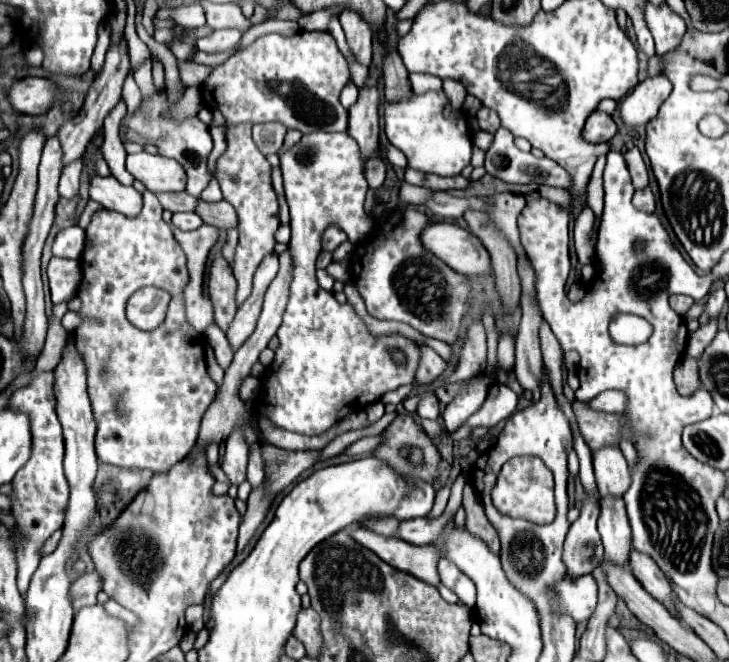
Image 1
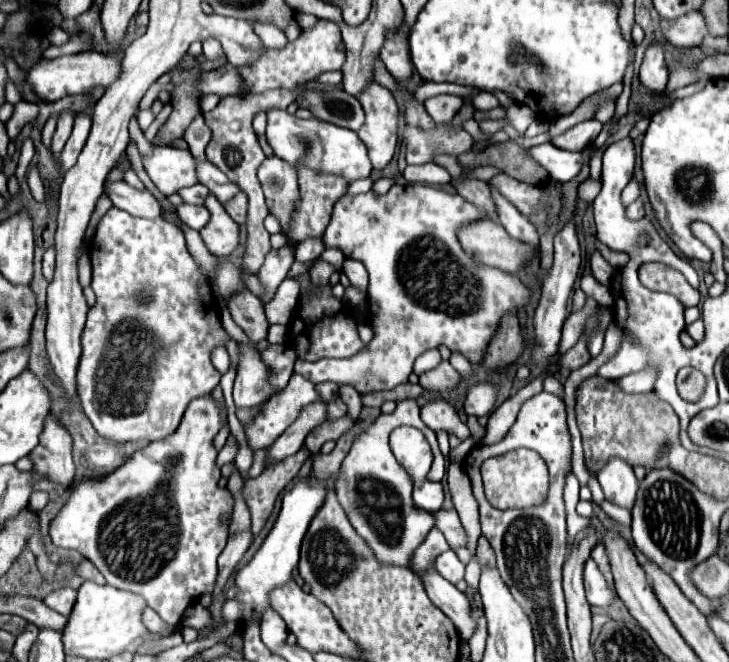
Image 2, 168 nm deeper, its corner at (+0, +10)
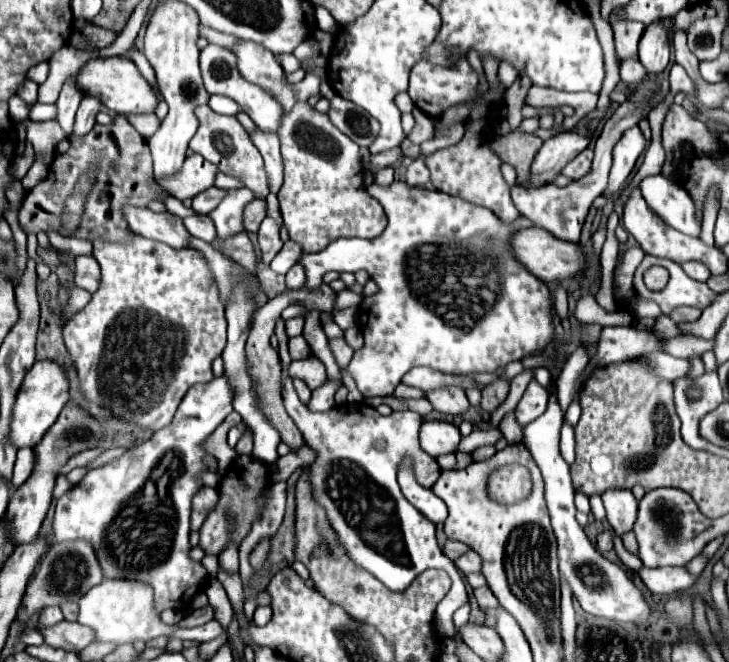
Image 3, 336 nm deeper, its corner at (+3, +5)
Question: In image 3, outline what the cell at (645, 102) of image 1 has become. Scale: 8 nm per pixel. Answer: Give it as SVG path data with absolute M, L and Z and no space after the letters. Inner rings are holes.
M669 19L653 23L645 29L639 41L639 59L647 69L647 75L659 75L669 65Z

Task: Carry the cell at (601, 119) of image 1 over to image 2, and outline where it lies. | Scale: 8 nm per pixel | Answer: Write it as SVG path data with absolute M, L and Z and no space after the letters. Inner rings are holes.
M592 118L592 120L586 120L586 122L572 126L564 134L556 136L552 140L552 144L556 148L562 148L562 150L584 150L592 140L596 140L600 130L602 130L602 124Z

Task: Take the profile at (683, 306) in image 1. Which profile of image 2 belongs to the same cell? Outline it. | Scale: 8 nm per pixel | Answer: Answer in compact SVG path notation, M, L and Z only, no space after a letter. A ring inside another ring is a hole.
M660 262L644 264L644 268L640 268L640 282L650 290L676 294L676 298L680 298L684 306L698 306L700 302L698 290L690 288L684 276L666 264Z

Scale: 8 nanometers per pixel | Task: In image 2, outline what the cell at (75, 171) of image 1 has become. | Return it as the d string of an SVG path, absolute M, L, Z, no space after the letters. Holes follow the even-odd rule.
M80 112L74 120L74 130L62 150L62 166L64 170L72 168L72 164L76 164L76 156L82 152L82 146L88 138L88 132L90 132L90 126L92 126L92 116L86 114L86 112Z

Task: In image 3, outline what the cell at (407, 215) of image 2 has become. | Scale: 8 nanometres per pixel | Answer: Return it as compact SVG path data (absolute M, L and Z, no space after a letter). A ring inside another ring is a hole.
M393 181L389 187L369 185L367 193L375 197L389 219L385 231L377 239L339 237L323 251L301 255L307 273L307 287L317 289L327 271L367 271L379 291L365 297L359 305L359 327L365 335L365 345L355 351L347 371L355 379L363 397L393 395L403 375L417 365L433 367L443 373L493 373L499 367L519 361L547 347L553 339L551 323L551 293L547 285L527 273L509 253L509 235L523 227L533 227L525 217L513 225L503 225L497 217L479 205L461 197L445 195L437 189L409 187L403 181Z

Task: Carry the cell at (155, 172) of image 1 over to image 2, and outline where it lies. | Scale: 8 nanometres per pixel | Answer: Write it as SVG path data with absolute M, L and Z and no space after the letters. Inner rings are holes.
M154 148L152 156L144 160L144 168L150 180L166 196L178 192L180 188L194 186L198 182L196 160L188 150Z

